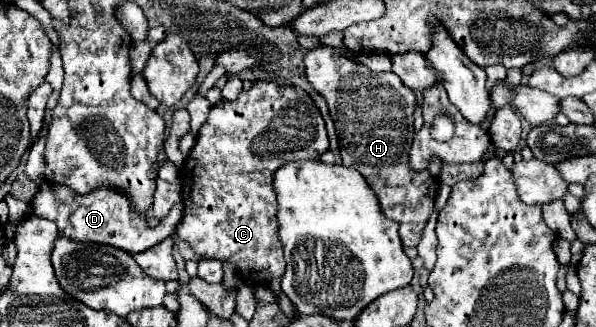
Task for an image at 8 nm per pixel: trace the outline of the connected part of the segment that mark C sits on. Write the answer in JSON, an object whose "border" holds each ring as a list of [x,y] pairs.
{"border":[[[255,81],[253,87],[249,91],[241,91],[235,101],[219,101],[209,111],[207,123],[203,123],[203,127],[199,129],[197,143],[195,143],[193,151],[189,153],[189,157],[185,159],[185,165],[181,169],[181,187],[183,187],[183,205],[185,205],[185,211],[183,211],[181,223],[177,225],[177,235],[183,241],[187,241],[197,255],[207,257],[207,259],[219,259],[219,261],[233,263],[237,267],[237,271],[239,271],[239,277],[247,285],[261,285],[263,281],[269,283],[271,279],[281,277],[283,271],[285,271],[285,261],[283,261],[283,245],[279,243],[279,237],[277,237],[279,225],[277,225],[277,199],[275,199],[275,191],[273,191],[273,173],[279,167],[283,167],[285,163],[291,163],[291,161],[319,159],[327,149],[329,149],[329,139],[327,139],[327,131],[325,131],[325,121],[323,121],[323,117],[321,117],[321,113],[317,109],[317,105],[313,103],[313,99],[303,89],[281,87],[275,81]]]}

